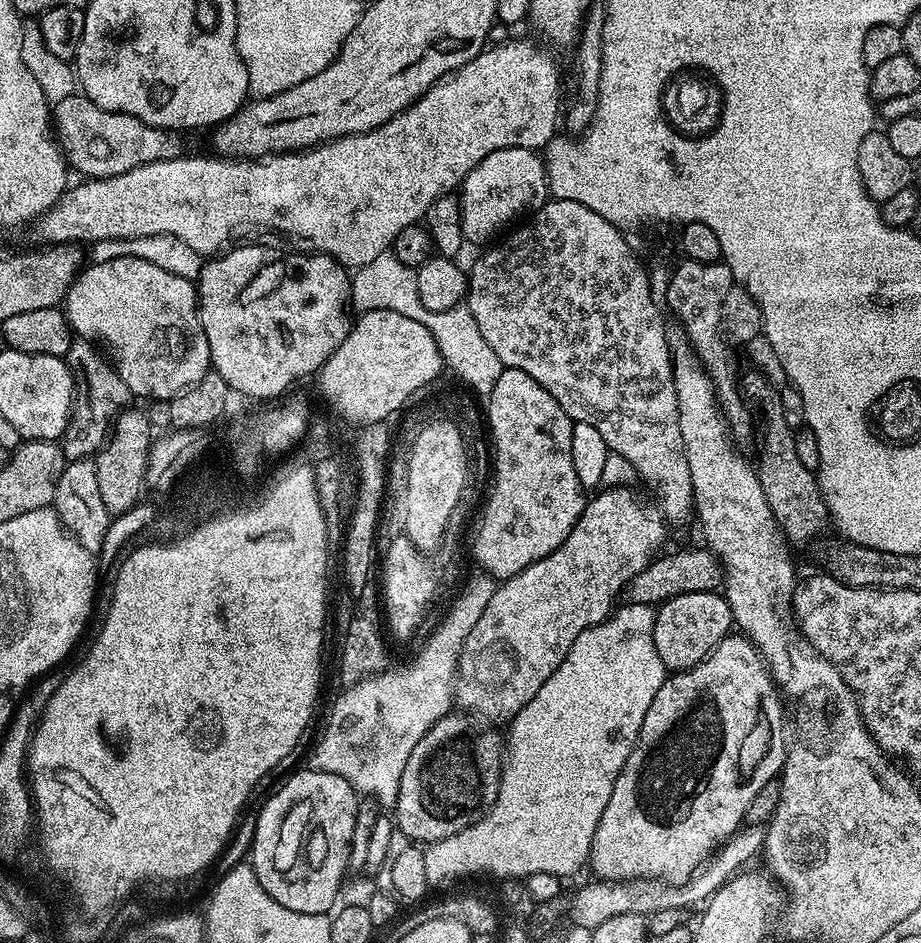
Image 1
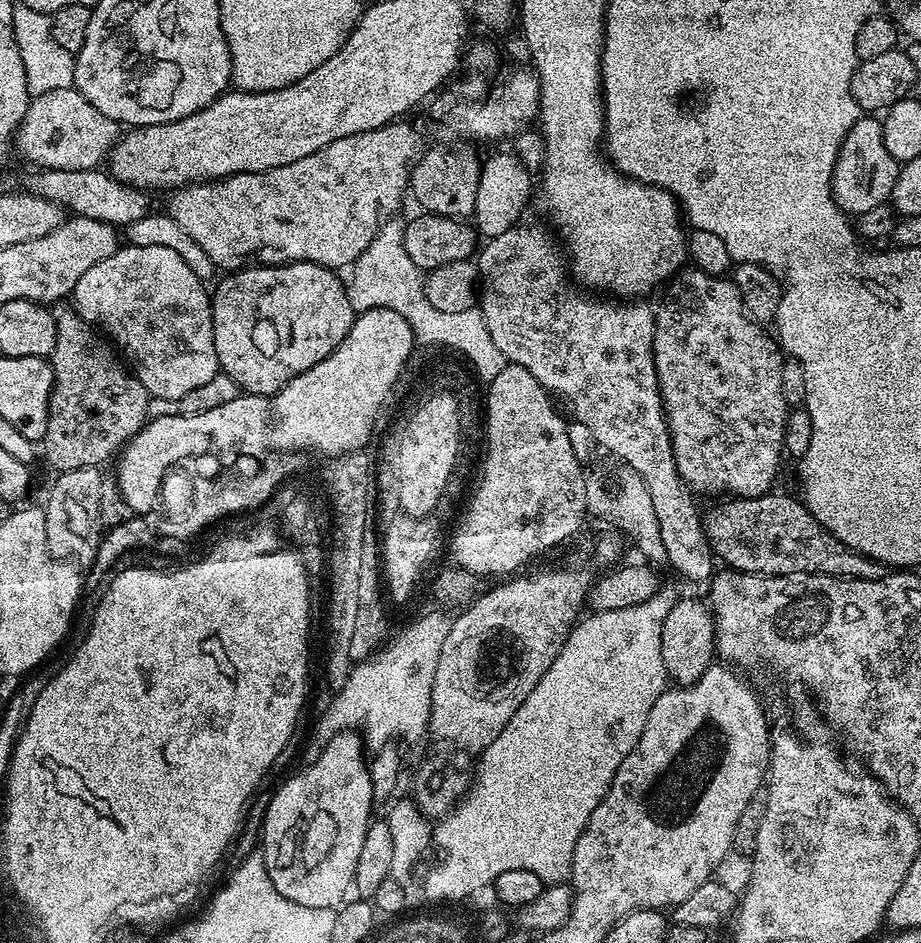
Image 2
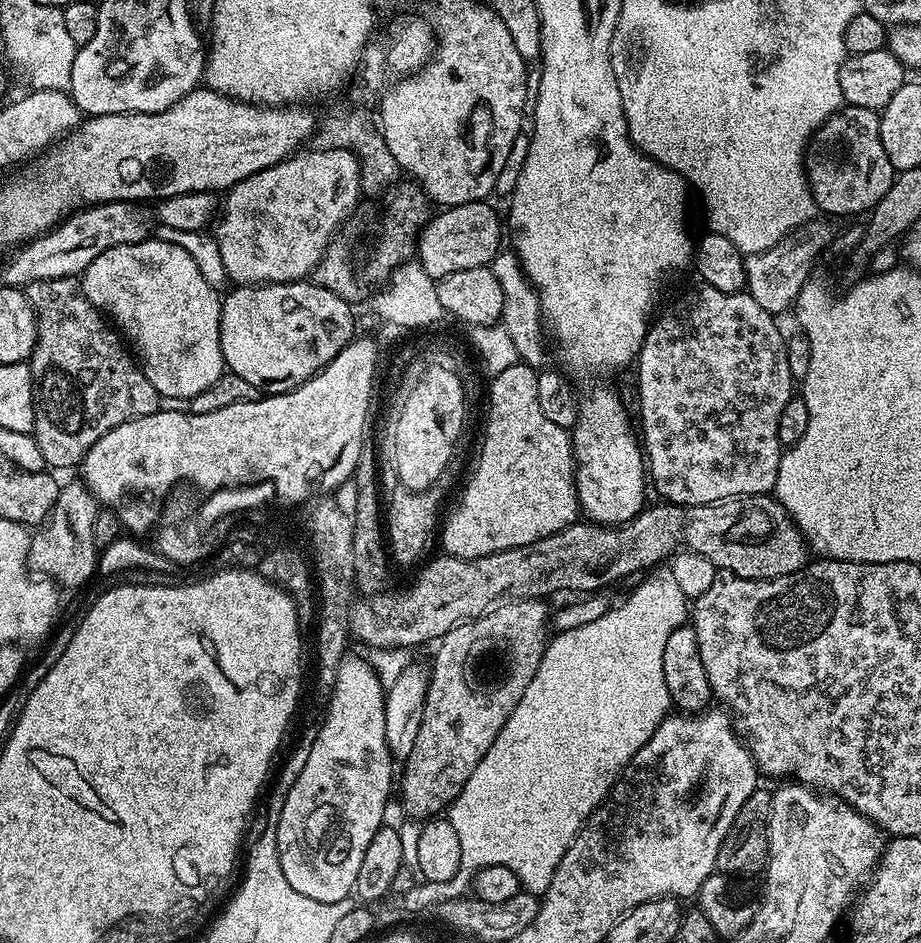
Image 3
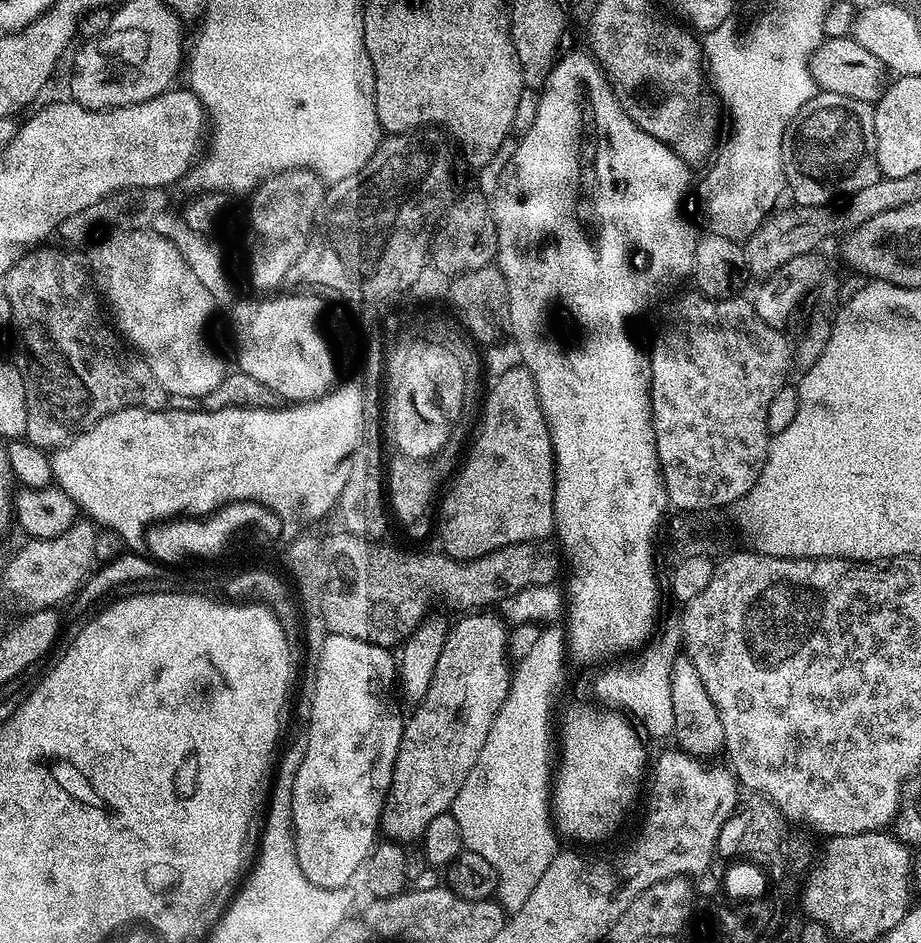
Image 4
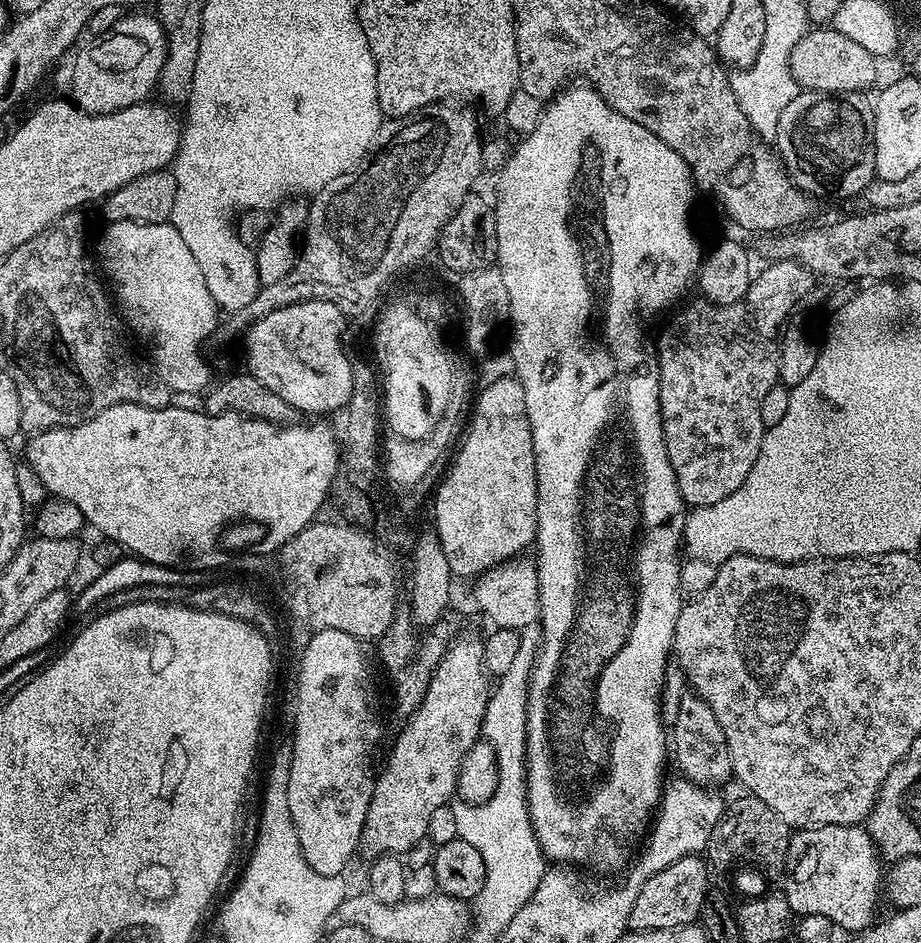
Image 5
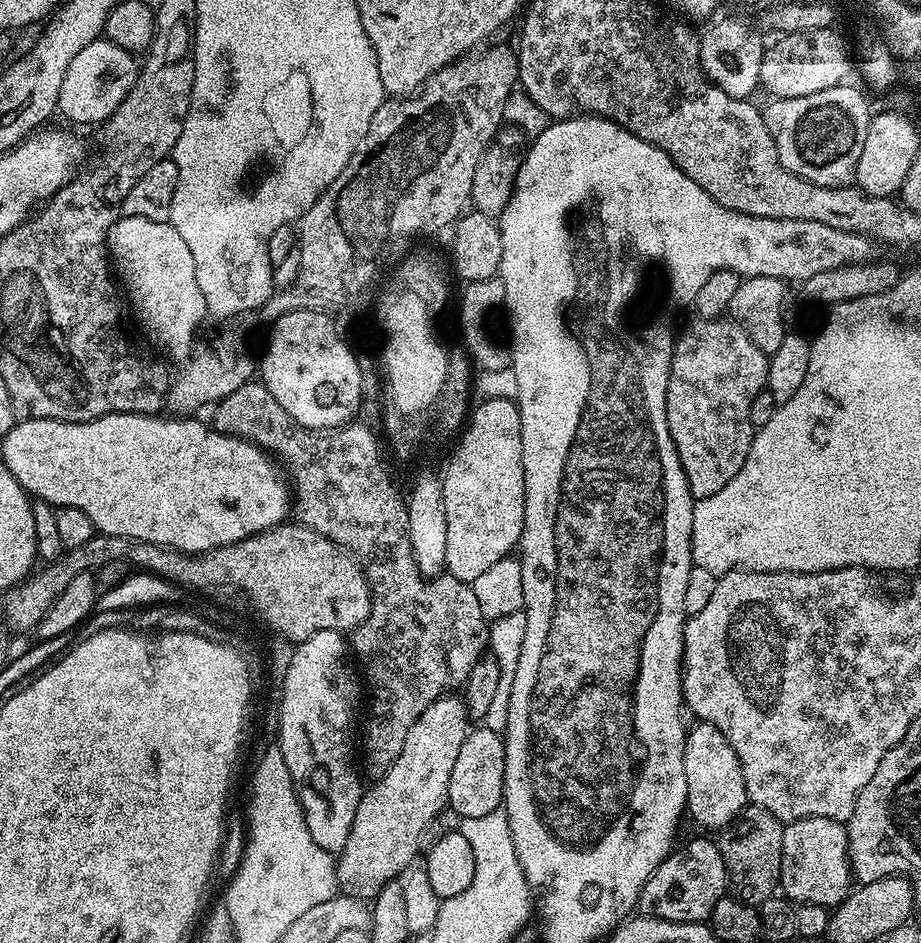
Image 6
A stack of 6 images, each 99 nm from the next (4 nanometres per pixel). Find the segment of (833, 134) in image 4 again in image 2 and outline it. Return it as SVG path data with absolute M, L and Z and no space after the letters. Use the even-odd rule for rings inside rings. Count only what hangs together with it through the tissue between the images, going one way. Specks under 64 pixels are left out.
M865 115L854 122L838 150L838 158L832 171L834 202L852 218L860 216L864 211L873 210L879 204L889 203L901 167L901 161L895 160L890 150L886 150L883 123L875 115Z

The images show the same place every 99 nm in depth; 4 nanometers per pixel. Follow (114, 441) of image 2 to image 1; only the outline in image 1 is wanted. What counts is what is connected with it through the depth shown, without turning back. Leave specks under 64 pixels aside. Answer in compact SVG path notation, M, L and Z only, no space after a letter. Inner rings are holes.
M73 339L66 363L72 372L76 391L72 398L72 413L62 437L62 447L68 460L87 460L95 457L104 447L116 417L129 407L128 400L133 399L133 394L106 359L105 353L90 340Z

